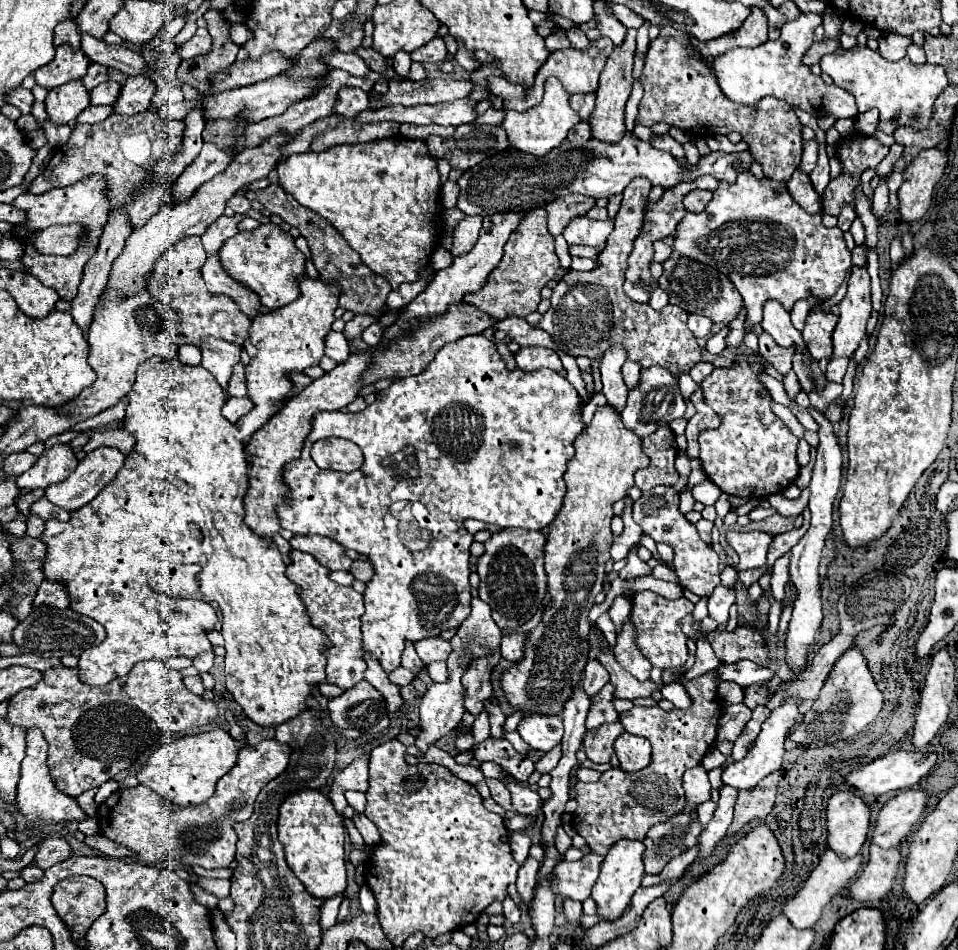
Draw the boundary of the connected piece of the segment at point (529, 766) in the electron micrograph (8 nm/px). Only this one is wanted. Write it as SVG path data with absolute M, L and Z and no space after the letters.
M489 737L487 741L483 741L475 749L475 759L497 763L509 775L513 773L513 777L517 781L527 781L529 775L535 771L535 763L529 757L517 753L513 749L513 745L509 741L505 741L505 739L491 739Z

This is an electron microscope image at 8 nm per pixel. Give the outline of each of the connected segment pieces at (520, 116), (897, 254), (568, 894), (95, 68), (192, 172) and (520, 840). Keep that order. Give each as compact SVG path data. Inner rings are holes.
M549 77L545 83L543 101L523 113L505 109L505 117L501 121L501 127L505 129L509 145L513 149L541 157L541 155L549 153L551 149L555 149L557 145L561 145L565 141L569 129L575 127L577 123L579 123L577 113L573 113L573 109L569 109L569 93L565 93L561 81L557 81L557 77Z
M896 238L890 246L890 260L894 266L900 264L905 257L901 239Z
M587 853L579 861L561 861L553 869L551 891L557 897L585 901L591 895L591 889L599 877L599 865L603 857Z
M91 63L85 77L83 77L83 85L87 91L93 91L99 83L107 81L107 67L99 65L99 63Z
M205 143L201 153L197 155L197 161L193 161L193 165L187 165L185 173L181 173L181 177L173 185L173 205L189 197L189 193L193 193L193 189L197 189L201 183L227 169L231 161L233 153L221 149L217 143Z
M519 833L511 835L511 851L513 851L513 859L523 865L525 857L529 857L529 847L531 847L531 839L523 837Z

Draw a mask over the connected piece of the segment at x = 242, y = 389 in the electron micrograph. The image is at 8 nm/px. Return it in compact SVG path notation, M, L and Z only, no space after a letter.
M239 361L235 367L233 367L233 375L229 379L229 385L227 385L227 395L229 397L245 397L247 395L247 381L245 381L245 365Z

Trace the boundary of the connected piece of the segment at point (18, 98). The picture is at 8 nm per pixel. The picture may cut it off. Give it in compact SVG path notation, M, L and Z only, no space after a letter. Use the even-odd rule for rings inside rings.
M19 87L17 91L13 91L13 93L7 97L7 101L9 101L11 105L19 107L23 115L29 115L29 113L31 113L31 107L33 107L33 101L35 101L35 99L33 99L33 95L31 95L31 91L29 91L29 89L23 89L23 87Z

